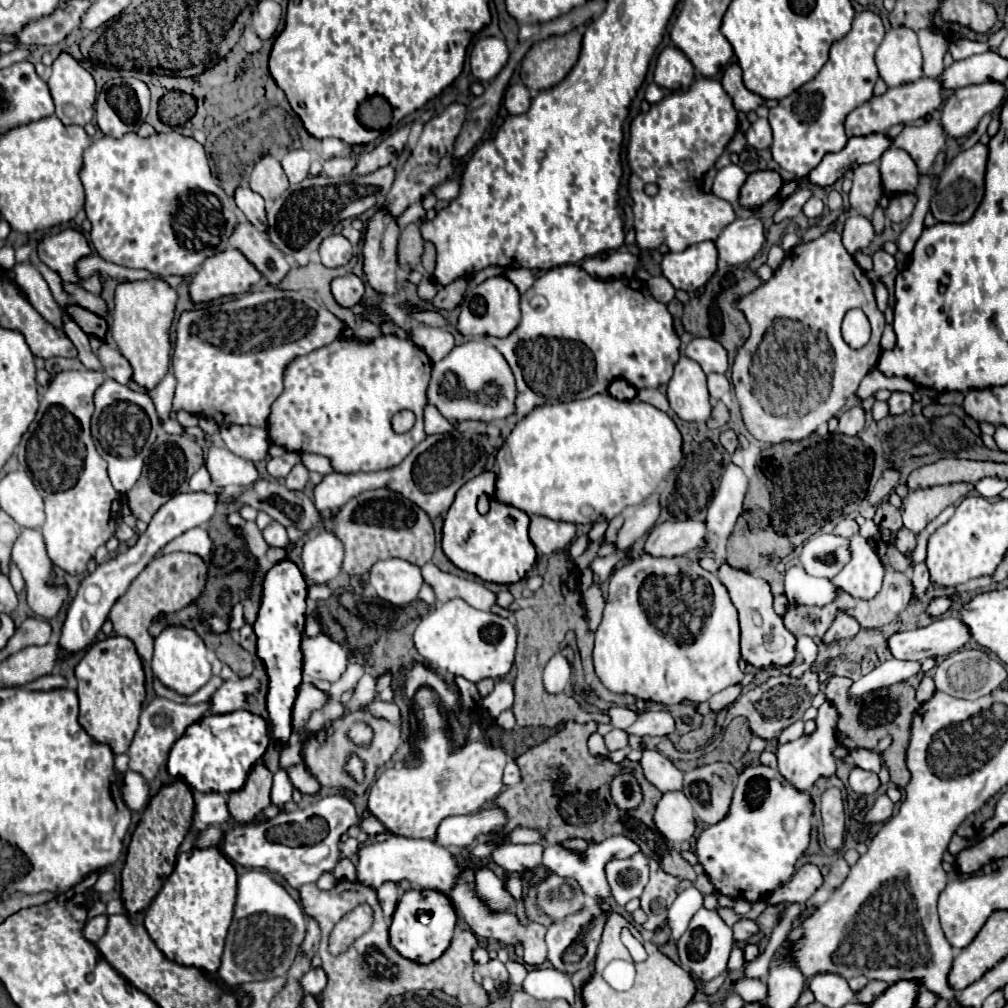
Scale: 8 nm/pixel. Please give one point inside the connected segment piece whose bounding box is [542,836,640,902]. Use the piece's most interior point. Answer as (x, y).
(587, 868)

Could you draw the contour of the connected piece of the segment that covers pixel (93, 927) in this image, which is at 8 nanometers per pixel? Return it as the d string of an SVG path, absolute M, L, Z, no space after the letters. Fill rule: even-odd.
M106 914L96 916L96 918L90 918L90 920L86 922L86 926L84 926L82 934L84 934L84 938L86 938L88 942L96 944L96 942L102 938L104 930L106 930Z

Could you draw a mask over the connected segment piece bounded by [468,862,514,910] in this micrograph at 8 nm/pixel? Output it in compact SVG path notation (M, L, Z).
M468 862L470 868L474 868L476 874L476 892L482 900L490 904L492 910L504 910L514 904L514 898L504 890L502 880L488 868L476 868L472 862Z

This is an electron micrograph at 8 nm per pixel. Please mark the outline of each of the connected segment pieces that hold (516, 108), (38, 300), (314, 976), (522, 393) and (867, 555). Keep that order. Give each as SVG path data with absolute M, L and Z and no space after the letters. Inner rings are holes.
M512 84L506 88L504 106L510 114L524 114L530 108L530 90L524 84Z
M20 262L14 268L16 274L16 284L20 286L20 290L26 294L28 302L54 326L62 328L62 320L60 320L60 308L56 306L50 288L46 284L46 280L40 276L38 268L32 266L30 262Z
M312 968L308 974L302 976L300 986L302 986L302 990L306 994L316 994L318 996L324 990L324 986L326 986L326 974L324 974L324 970L322 968Z
M568 264L568 266L560 266L560 268L552 268L548 272L544 272L534 286L521 296L520 310L521 322L520 326L508 336L508 338L486 338L490 340L498 352L508 360L514 376L516 376L516 386L518 386L518 398L516 398L516 410L518 414L526 416L528 412L532 412L536 406L540 404L554 404L554 402L570 402L570 400L578 400L578 398L590 398L594 394L606 394L608 386L612 380L626 380L630 382L634 388L658 388L660 384L668 384L668 380L672 378L672 368L680 358L680 338L674 330L674 320L672 314L668 312L666 304L660 304L652 298L652 294L646 288L646 296L644 296L644 282L642 280L630 280L630 278L616 278L616 280L598 280L592 278L580 264Z
M855 534L850 537L852 562L832 578L832 582L854 598L872 598L882 587L885 568L869 541Z

